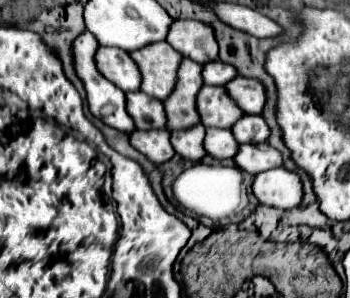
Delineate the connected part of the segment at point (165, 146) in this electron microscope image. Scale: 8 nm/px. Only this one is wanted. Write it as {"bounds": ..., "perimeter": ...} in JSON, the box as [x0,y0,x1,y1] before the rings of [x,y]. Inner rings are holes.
{"bounds":[131,130,175,164],"perimeter":[[[135,130],[131,134],[131,144],[155,164],[169,162],[175,156],[169,142],[169,130]]]}

